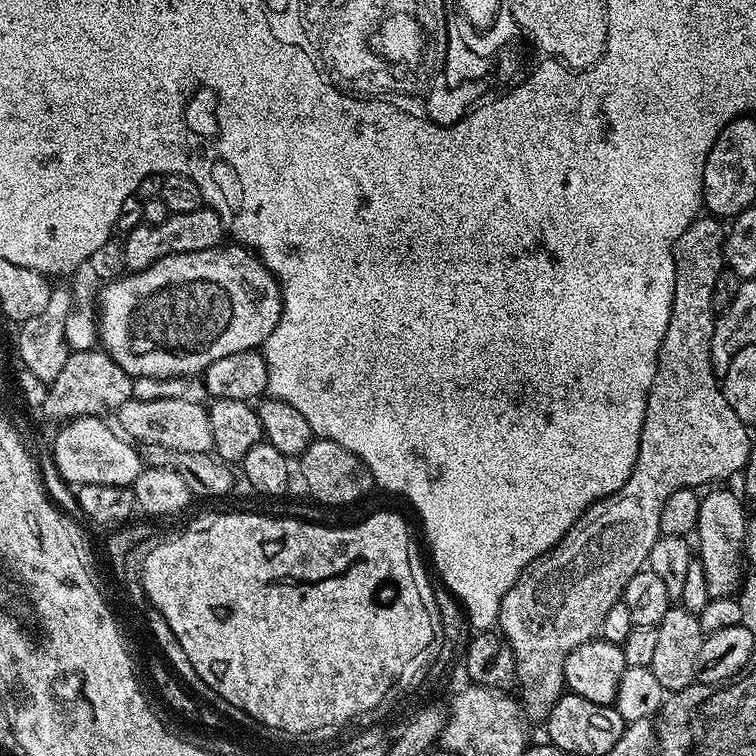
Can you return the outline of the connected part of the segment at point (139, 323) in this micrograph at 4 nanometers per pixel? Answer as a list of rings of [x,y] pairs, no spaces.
[[[231,242],[215,248],[187,252],[186,254],[174,254],[154,262],[146,270],[141,272],[128,272],[119,279],[105,283],[100,292],[100,308],[98,307],[98,344],[109,358],[118,362],[122,370],[130,377],[145,376],[146,378],[170,378],[171,376],[183,376],[192,378],[192,375],[203,373],[210,366],[210,362],[218,362],[218,358],[226,358],[226,354],[238,354],[239,352],[251,352],[263,345],[267,336],[272,333],[274,326],[278,326],[278,318],[282,314],[282,298],[280,297],[280,282],[276,275],[263,264],[256,253],[244,247],[243,243]]]

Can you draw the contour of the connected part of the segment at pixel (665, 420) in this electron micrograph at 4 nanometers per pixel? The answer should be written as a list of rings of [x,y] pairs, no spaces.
[[[701,215],[690,226],[686,226],[686,230],[682,230],[682,238],[678,238],[672,251],[676,271],[672,313],[666,338],[662,338],[654,382],[648,388],[646,418],[642,422],[638,458],[630,478],[614,494],[588,507],[576,519],[574,526],[570,526],[568,533],[556,543],[556,547],[534,558],[534,562],[522,570],[518,582],[514,582],[514,586],[506,590],[506,598],[502,598],[498,628],[516,659],[516,679],[519,687],[524,687],[523,711],[536,720],[543,721],[554,702],[565,695],[564,663],[568,652],[588,640],[597,639],[610,606],[623,601],[626,582],[630,582],[630,578],[634,578],[634,574],[641,572],[647,565],[650,550],[661,536],[658,518],[666,498],[670,498],[674,490],[699,489],[700,484],[724,480],[735,472],[736,475],[743,473],[748,464],[749,425],[742,423],[738,414],[730,410],[730,402],[726,402],[721,381],[712,369],[710,354],[717,318],[712,306],[714,278],[718,278],[718,274],[726,268],[725,231],[725,225],[717,217]]]

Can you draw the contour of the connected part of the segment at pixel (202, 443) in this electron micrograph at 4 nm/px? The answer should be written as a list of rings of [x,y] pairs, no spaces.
[[[160,398],[155,402],[130,399],[118,409],[119,431],[141,445],[170,446],[183,452],[212,452],[212,434],[207,407],[192,399]]]

